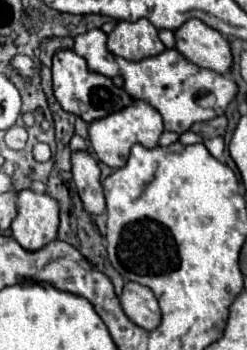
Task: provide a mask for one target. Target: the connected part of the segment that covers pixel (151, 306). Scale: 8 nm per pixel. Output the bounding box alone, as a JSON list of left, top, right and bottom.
[121,282,161,330]

